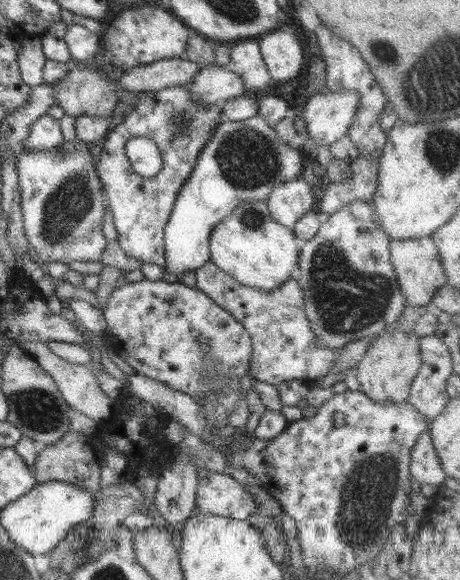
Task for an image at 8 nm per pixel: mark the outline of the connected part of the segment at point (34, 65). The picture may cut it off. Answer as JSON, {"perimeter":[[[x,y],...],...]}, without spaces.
{"perimeter":[[[27,36],[21,41],[17,65],[21,79],[30,87],[43,83],[43,68],[47,58],[43,55],[39,36]]]}

